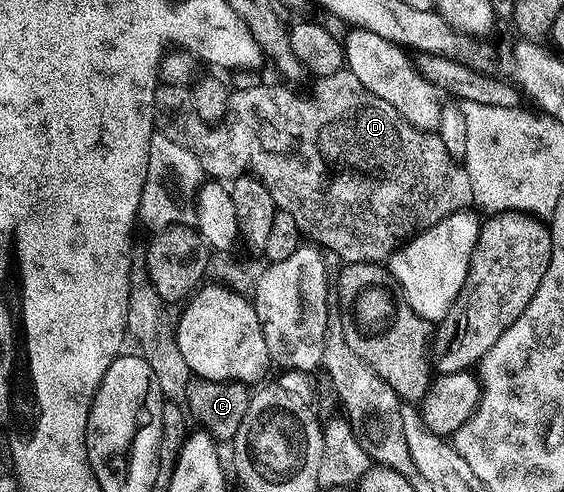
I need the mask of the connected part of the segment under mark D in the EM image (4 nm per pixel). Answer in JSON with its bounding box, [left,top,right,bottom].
[243,72,473,264]

